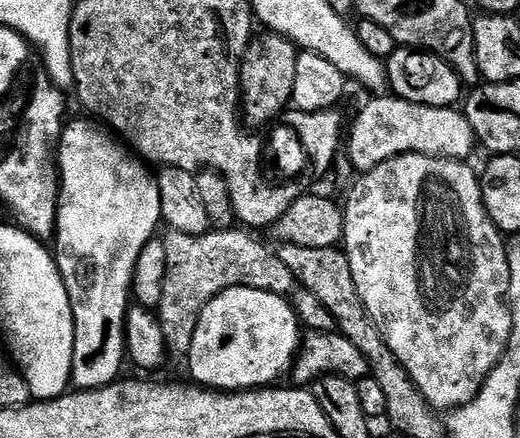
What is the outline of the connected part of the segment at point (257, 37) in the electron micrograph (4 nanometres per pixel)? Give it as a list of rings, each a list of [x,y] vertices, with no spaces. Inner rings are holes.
[[[258,32],[250,39],[250,46],[240,59],[238,85],[240,87],[240,114],[250,128],[262,126],[279,117],[293,103],[296,88],[296,60],[300,51],[284,36]]]

